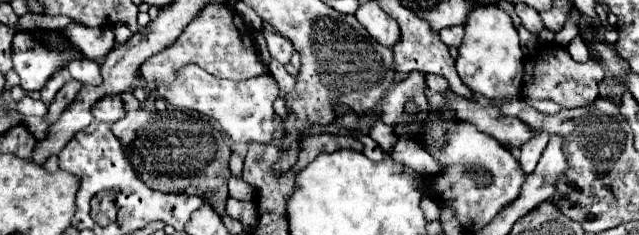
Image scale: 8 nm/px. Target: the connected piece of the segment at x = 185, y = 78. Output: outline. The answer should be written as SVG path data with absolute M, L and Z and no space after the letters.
M186 65L184 69L180 69L178 81L170 85L156 83L156 97L166 99L178 109L194 109L198 113L218 119L224 133L228 133L236 143L270 143L274 139L278 129L274 125L276 113L272 105L278 99L278 93L278 85L268 73L248 81L222 81L218 77L212 77L198 65Z

